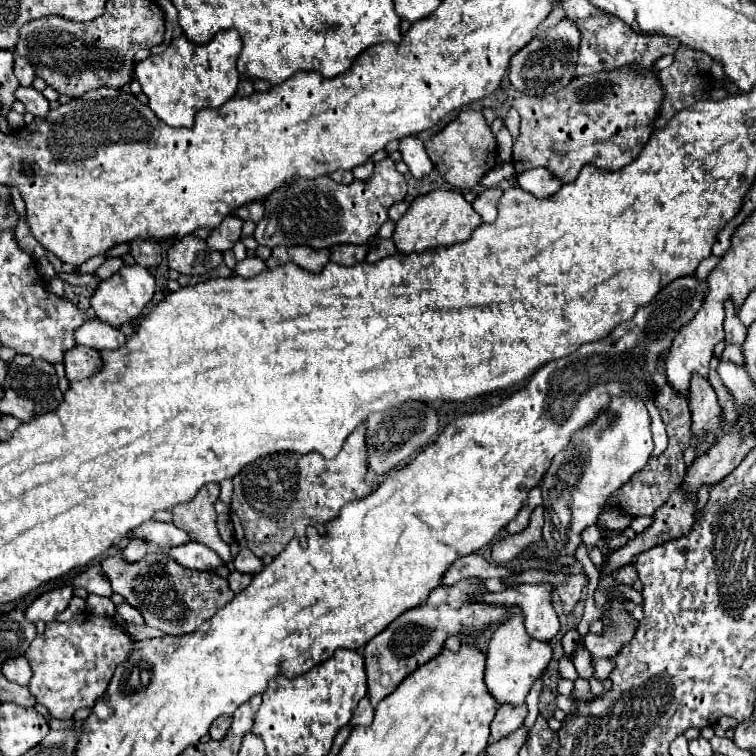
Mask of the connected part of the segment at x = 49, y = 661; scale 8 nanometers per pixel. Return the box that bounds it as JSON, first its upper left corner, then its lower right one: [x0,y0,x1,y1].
[24,611,132,719]

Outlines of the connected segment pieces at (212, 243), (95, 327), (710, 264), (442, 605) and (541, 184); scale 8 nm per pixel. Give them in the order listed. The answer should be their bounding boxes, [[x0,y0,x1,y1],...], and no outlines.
[[206,215,242,251],[74,319,126,351],[695,255,721,279],[364,577,512,707],[518,169,562,197]]

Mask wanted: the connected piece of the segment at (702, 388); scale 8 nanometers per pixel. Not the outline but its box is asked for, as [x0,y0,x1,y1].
[688,377,720,439]

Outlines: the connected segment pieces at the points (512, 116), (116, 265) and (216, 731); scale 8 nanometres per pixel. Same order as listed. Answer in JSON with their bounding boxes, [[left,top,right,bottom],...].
[[504,109,520,140],[96,257,124,279],[210,715,232,739]]

